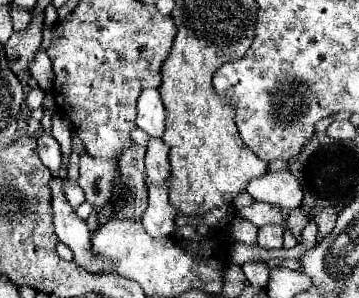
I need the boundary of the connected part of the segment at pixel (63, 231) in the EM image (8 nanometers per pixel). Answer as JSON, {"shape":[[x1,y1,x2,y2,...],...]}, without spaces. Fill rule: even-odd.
{"shape":[[52,178,52,210,54,210,54,228,56,228,56,236,60,238,60,242,64,242,72,252,74,252,74,262,92,274,110,274,114,272,114,264,112,260,108,260,106,256,96,256,92,252,90,246,90,230,86,226,84,220,80,220,66,196,64,196,64,184,60,178]]}

